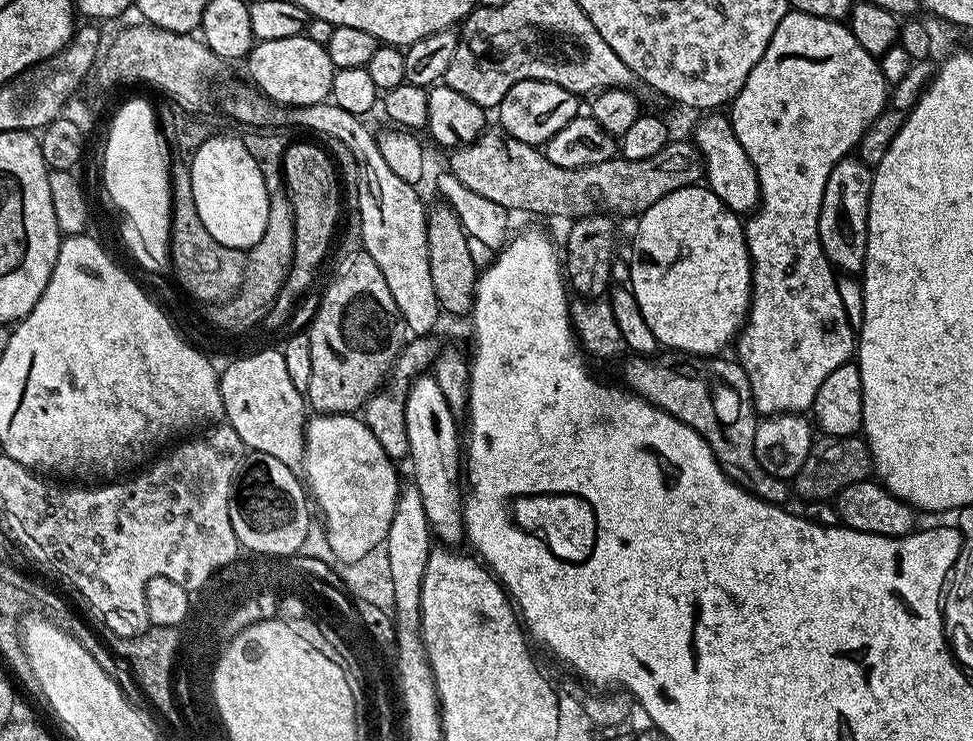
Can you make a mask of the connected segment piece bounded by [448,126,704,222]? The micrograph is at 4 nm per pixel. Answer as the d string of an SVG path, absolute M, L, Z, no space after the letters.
M498 126L493 128L482 132L470 144L453 149L449 153L448 170L466 188L470 188L472 192L480 194L487 200L498 203L506 210L512 211L513 208L516 212L533 212L536 216L561 216L565 222L580 220L583 216L601 214L636 218L650 206L654 206L654 202L666 198L666 194L674 194L674 190L699 185L704 180L704 159L700 157L700 151L696 149L695 143L689 141L687 144L684 140L673 139L651 158L637 160L617 158L597 164L587 164L584 168L567 168L554 166L554 162L550 162L548 155L537 145L518 142L518 138L509 136L502 128Z

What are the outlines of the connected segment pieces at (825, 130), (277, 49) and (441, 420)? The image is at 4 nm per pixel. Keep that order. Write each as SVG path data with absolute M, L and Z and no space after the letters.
M790 10L782 18L782 22L778 22L770 46L766 46L766 54L762 54L762 58L758 58L758 66L754 66L754 70L750 70L750 78L746 78L742 90L736 95L736 99L731 101L732 129L738 142L742 142L742 150L746 150L750 162L754 162L754 170L758 174L758 182L760 183L759 205L747 217L744 226L744 237L752 259L752 307L748 309L747 321L734 341L734 349L736 348L736 356L740 359L737 360L738 366L746 374L752 387L753 405L757 413L764 416L778 416L782 412L807 413L818 394L818 386L822 386L822 382L826 382L830 370L838 370L838 366L849 363L857 351L858 336L854 331L853 324L846 318L842 298L838 298L838 286L836 285L838 276L822 250L822 242L818 234L818 214L822 210L822 181L828 177L830 170L837 162L843 160L859 145L860 140L864 137L864 131L872 125L874 118L878 118L880 113L885 111L889 100L890 85L882 74L879 59L871 56L866 50L862 50L862 46L858 46L858 38L854 38L847 23Z
M307 34L294 38L278 38L278 42L265 40L253 43L252 51L246 57L248 72L252 75L251 83L263 92L269 101L289 109L310 106L311 104L325 103L332 94L333 67L327 47L318 42L311 41Z
M421 374L408 387L406 398L407 459L412 460L411 483L422 494L426 518L432 535L441 545L456 546L464 535L464 506L462 503L462 432L456 429L457 413L450 410L442 386L435 375Z

